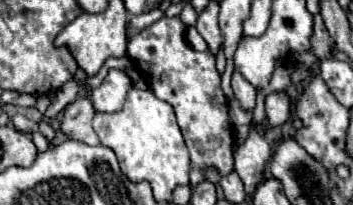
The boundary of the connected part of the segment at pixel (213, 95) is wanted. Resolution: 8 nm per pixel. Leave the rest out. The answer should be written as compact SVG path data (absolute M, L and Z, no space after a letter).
M179 16L161 18L129 40L127 54L135 60L137 70L147 74L147 82L157 98L169 102L175 110L177 124L191 154L191 186L201 180L201 168L215 166L221 174L233 170L233 126L227 114L227 98L221 90L221 76L215 68L215 56L195 52L185 42L185 26Z

